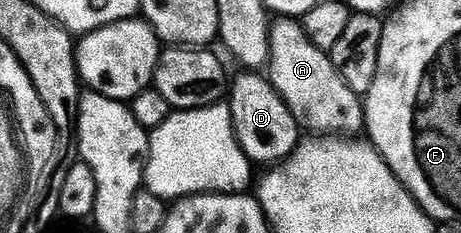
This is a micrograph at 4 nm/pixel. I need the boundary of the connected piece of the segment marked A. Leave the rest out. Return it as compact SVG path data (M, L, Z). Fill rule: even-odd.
M276 17L271 23L271 57L269 63L269 81L279 95L285 100L289 112L299 122L304 131L312 130L315 136L359 136L364 133L363 102L360 95L354 94L341 80L337 68L331 62L328 51L315 47L302 25L296 19Z

